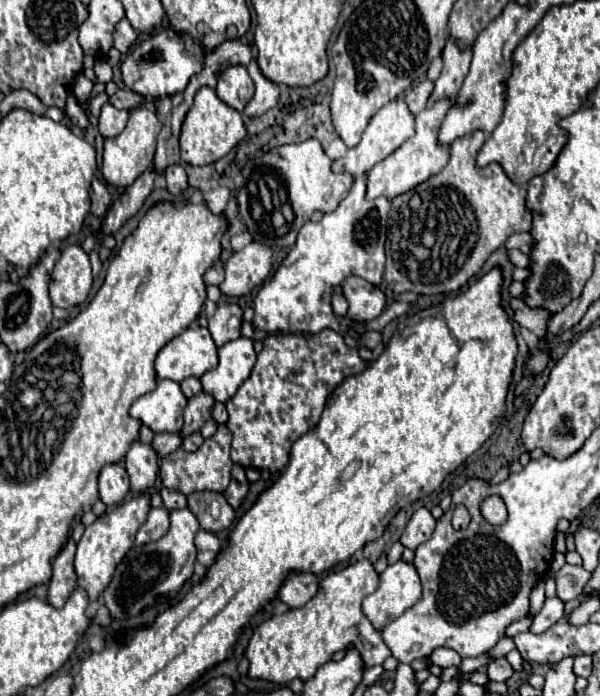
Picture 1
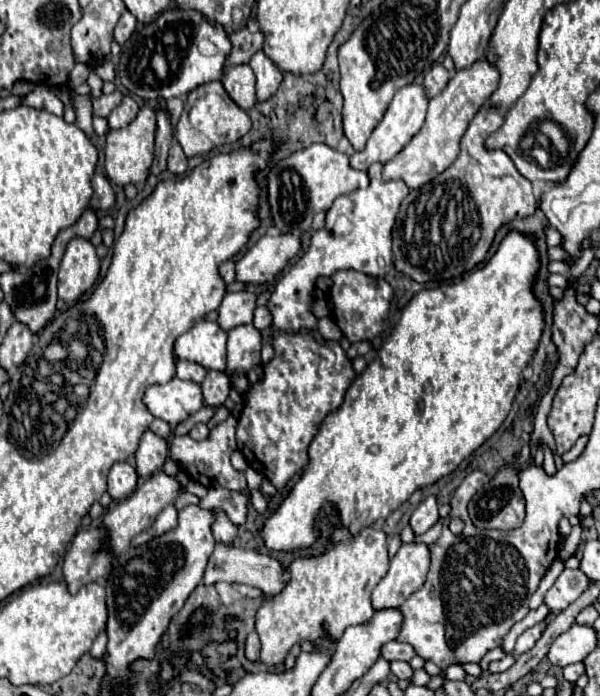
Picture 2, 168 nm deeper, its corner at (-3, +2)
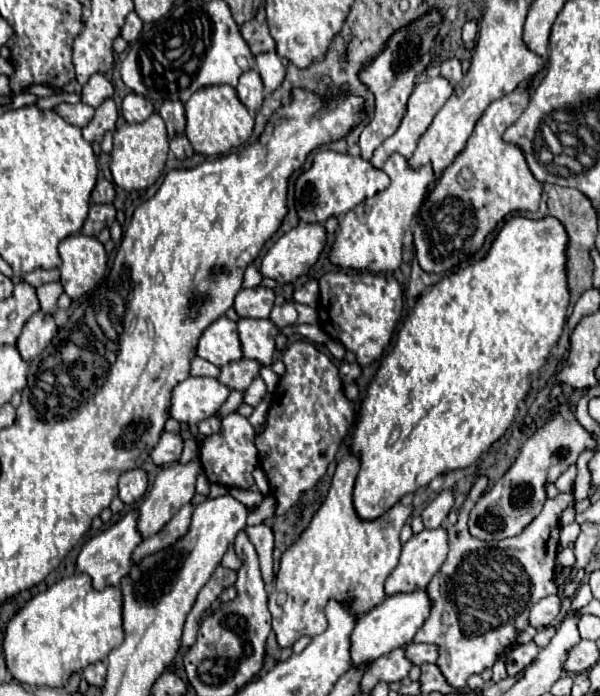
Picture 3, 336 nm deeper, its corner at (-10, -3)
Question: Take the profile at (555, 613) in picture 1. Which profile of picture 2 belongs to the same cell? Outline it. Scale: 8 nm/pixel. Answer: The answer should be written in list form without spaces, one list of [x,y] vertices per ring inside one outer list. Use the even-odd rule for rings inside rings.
[[[543,619],[543,621],[539,621],[537,625],[533,625],[533,627],[529,627],[527,631],[523,631],[521,635],[519,635],[519,639],[517,639],[517,645],[515,645],[515,653],[525,653],[525,651],[529,651],[535,643],[537,643],[537,639],[541,637],[541,633],[545,631],[545,627],[547,627],[547,619]]]

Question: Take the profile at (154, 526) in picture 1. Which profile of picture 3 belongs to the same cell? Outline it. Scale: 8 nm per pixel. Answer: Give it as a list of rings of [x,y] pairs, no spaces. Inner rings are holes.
[[[188,502],[184,504],[176,514],[174,518],[158,532],[158,536],[150,536],[146,538],[134,552],[132,552],[132,564],[140,562],[140,558],[146,558],[148,554],[154,554],[156,550],[164,550],[168,546],[172,546],[172,542],[180,540],[186,532],[188,532],[188,526],[190,526],[190,518],[192,518],[192,510],[194,510],[194,504]]]

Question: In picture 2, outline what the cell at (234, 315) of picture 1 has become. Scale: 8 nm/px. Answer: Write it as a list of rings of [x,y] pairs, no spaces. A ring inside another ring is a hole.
[[[239,291],[239,293],[227,293],[217,309],[217,325],[223,331],[229,331],[237,325],[249,325],[253,321],[255,311],[255,293]]]

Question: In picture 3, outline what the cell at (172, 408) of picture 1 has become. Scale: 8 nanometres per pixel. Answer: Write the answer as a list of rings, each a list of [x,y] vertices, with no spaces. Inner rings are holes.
[[[186,378],[172,392],[170,416],[178,422],[198,424],[214,414],[226,402],[230,388],[218,378]]]

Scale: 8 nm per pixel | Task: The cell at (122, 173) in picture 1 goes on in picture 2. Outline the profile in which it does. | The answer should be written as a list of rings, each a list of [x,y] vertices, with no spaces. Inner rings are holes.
[[[149,107],[139,109],[135,121],[123,129],[109,131],[105,141],[105,171],[111,183],[127,185],[127,183],[145,183],[149,175],[149,167],[153,163],[155,149],[155,129],[157,129],[157,113]]]

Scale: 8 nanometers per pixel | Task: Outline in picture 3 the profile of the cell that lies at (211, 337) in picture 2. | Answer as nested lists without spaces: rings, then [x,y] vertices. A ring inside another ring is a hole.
[[[220,316],[214,324],[210,324],[200,338],[198,356],[220,368],[228,362],[240,360],[242,350],[240,336],[236,334],[236,322],[232,322],[228,316]]]

